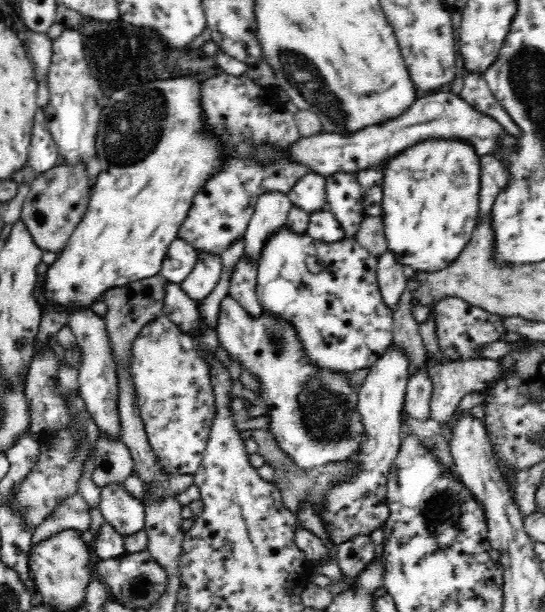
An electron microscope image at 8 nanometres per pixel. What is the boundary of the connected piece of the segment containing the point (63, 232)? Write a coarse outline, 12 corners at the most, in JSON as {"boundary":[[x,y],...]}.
{"boundary":[[84,165],[38,174],[20,221],[59,253],[92,192]]}

